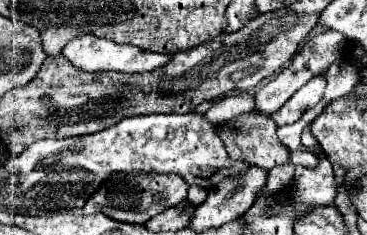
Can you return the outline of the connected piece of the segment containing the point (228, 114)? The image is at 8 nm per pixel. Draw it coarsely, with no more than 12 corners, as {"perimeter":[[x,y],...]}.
{"perimeter":[[250,92],[230,94],[206,112],[210,122],[236,120],[254,114]]}

